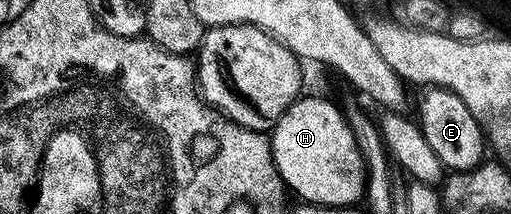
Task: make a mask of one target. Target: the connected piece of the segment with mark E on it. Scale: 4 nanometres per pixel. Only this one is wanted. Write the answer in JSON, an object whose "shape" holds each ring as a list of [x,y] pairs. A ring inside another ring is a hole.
{"shape":[[[433,86],[424,89],[422,93],[423,95],[419,98],[417,123],[420,132],[424,134],[425,140],[429,142],[430,148],[433,148],[433,152],[436,153],[442,165],[454,172],[456,170],[471,170],[484,161],[483,138],[485,142],[485,134],[481,129],[480,121],[475,117],[475,113],[467,107],[465,100],[461,100],[453,91],[446,90],[443,86]]]}

